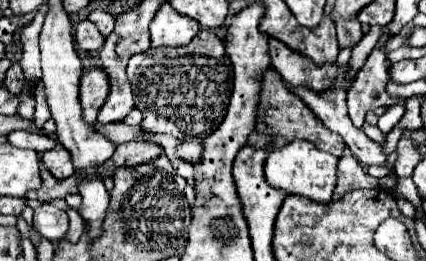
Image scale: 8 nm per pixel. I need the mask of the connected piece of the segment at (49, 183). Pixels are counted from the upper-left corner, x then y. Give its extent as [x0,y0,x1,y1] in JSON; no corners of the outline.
[27,168,77,202]

